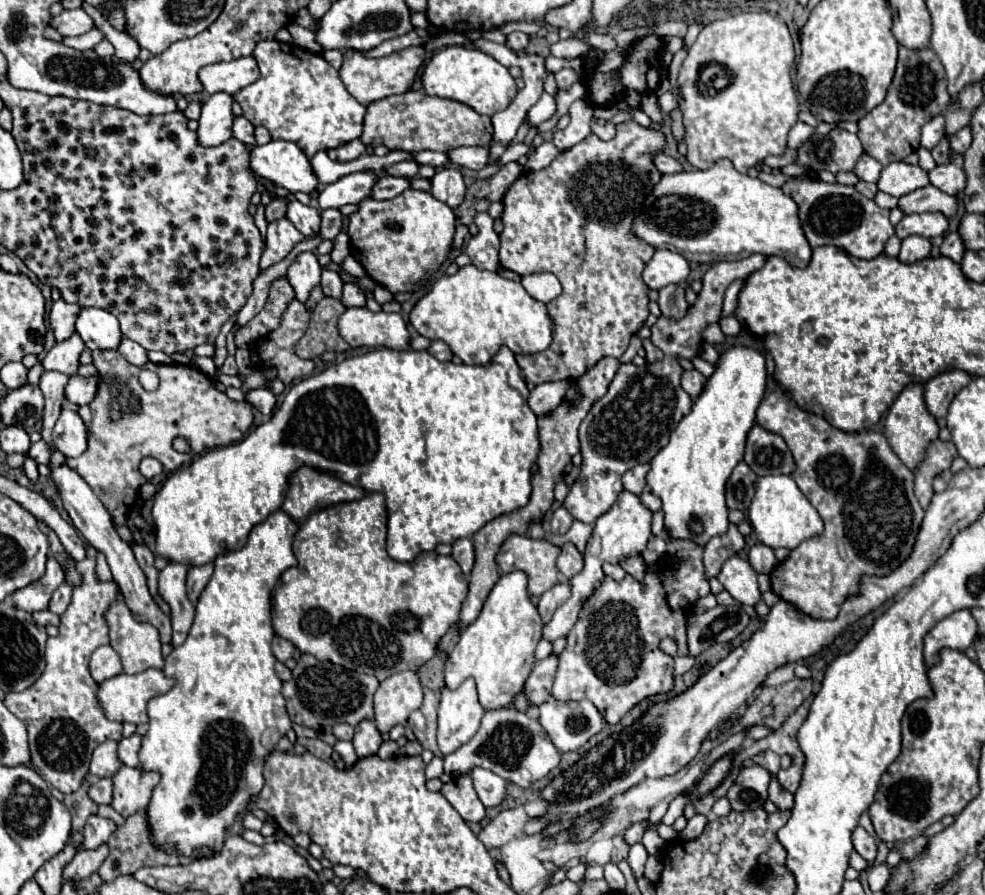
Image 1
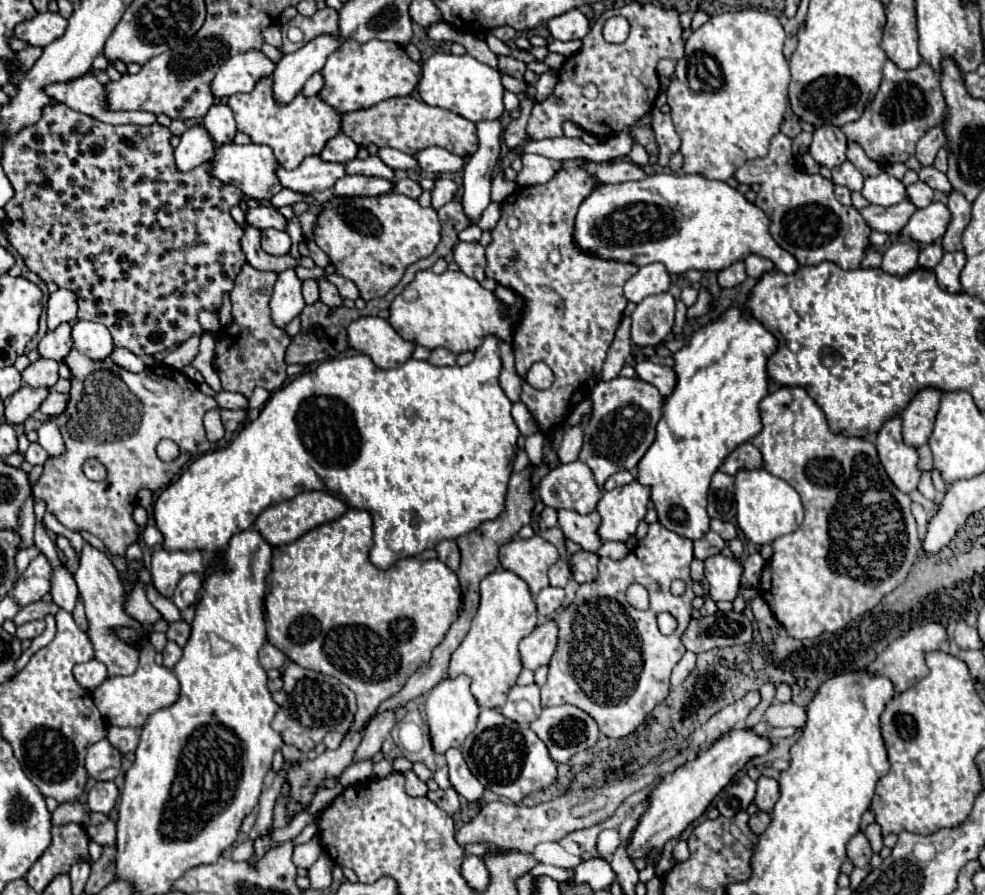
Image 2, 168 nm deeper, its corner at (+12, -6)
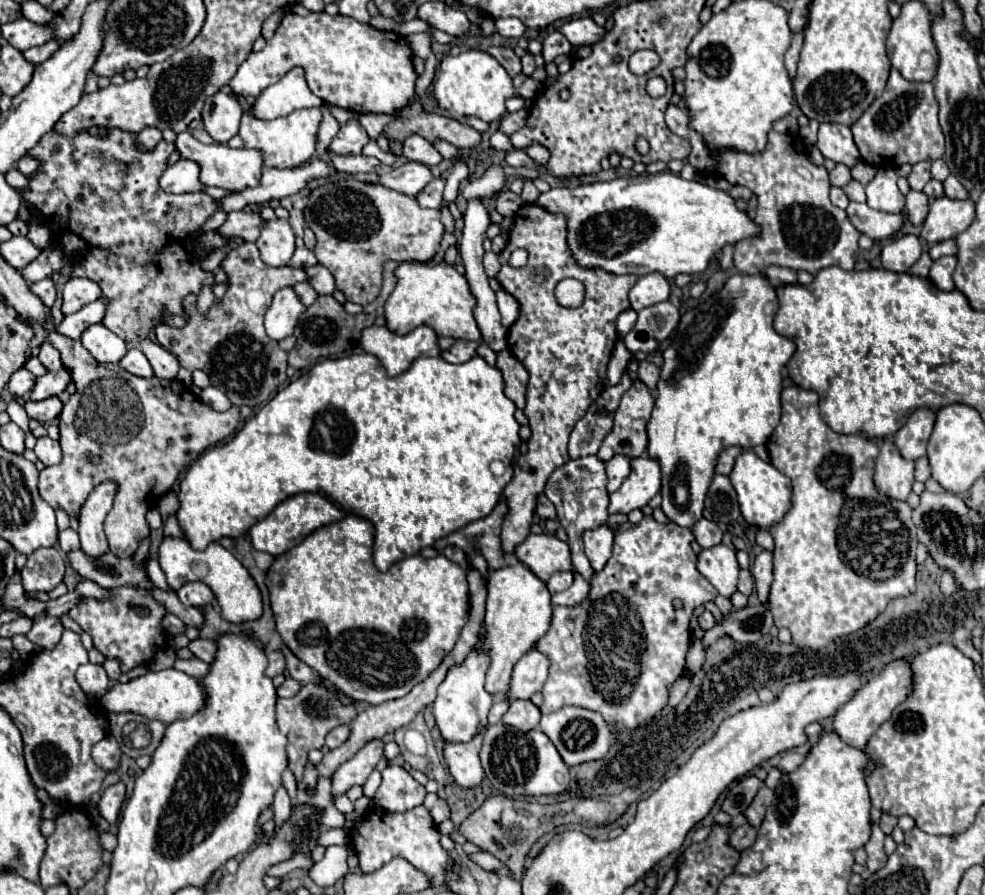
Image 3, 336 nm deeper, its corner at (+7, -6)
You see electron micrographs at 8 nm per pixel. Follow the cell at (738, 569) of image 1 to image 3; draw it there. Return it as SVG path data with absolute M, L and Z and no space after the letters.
M717 544L705 548L697 554L697 570L717 588L717 592L725 598L737 590L739 564L735 560L735 550L725 544Z

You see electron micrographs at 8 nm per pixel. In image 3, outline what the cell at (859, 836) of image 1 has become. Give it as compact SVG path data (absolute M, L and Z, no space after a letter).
M875 824L875 826L871 828L871 838L869 838L869 842L865 844L865 850L867 850L867 868L869 868L869 872L877 872L877 870L883 868L885 862L887 862L887 854L885 854L885 850L883 850L883 838L885 838L885 834L883 834L881 828Z

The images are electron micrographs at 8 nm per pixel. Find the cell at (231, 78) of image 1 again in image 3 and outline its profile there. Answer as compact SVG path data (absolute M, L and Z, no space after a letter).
M311 12L307 16L287 14L277 26L271 40L259 52L251 52L249 58L239 66L235 78L231 80L231 90L245 98L257 98L267 86L279 82L291 68L303 68L309 90L323 98L325 104L353 110L355 114L397 114L407 100L415 94L417 74L413 70L413 52L407 40L395 32L381 32L369 24L361 24L349 16L329 16L327 12Z

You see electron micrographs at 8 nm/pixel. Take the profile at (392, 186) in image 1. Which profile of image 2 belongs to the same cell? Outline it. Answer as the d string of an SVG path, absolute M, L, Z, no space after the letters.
M402 178L402 180L394 180L392 192L394 194L404 194L404 196L410 196L410 198L418 198L422 188L420 188L418 182L414 182L410 178Z

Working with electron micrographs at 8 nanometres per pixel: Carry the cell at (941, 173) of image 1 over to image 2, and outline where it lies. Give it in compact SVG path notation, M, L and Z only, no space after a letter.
M914 182L908 186L908 198L918 206L918 208L924 208L932 202L934 198L934 190L926 184L926 182Z

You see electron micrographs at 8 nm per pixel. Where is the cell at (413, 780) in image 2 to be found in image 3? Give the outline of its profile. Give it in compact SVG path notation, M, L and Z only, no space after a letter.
M387 764L383 782L375 794L375 806L385 812L405 812L423 804L425 788L413 780L413 776L397 764Z

